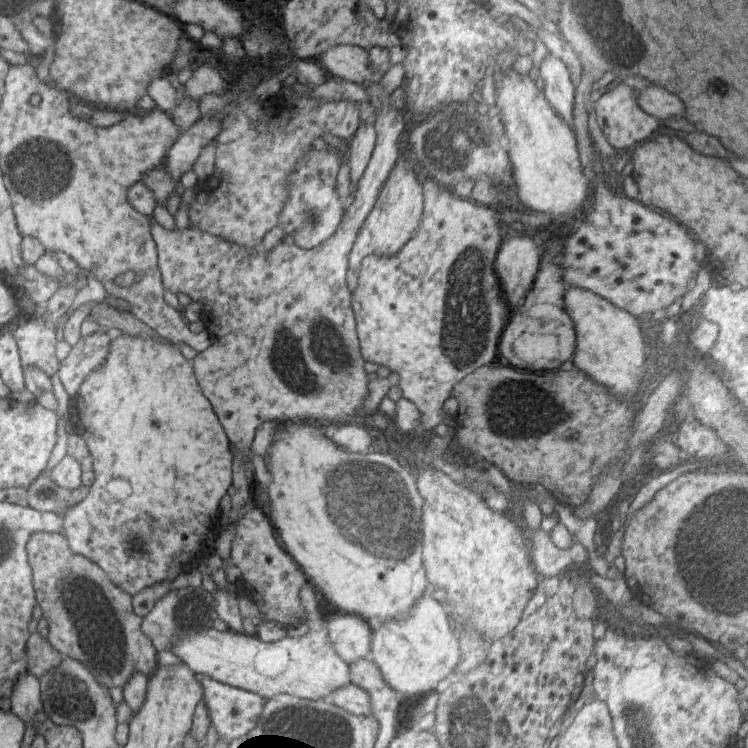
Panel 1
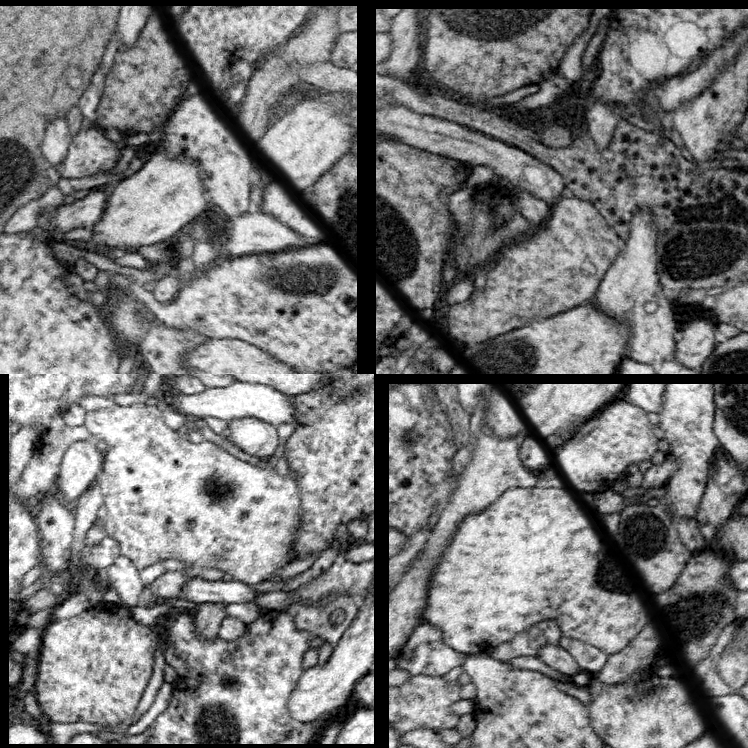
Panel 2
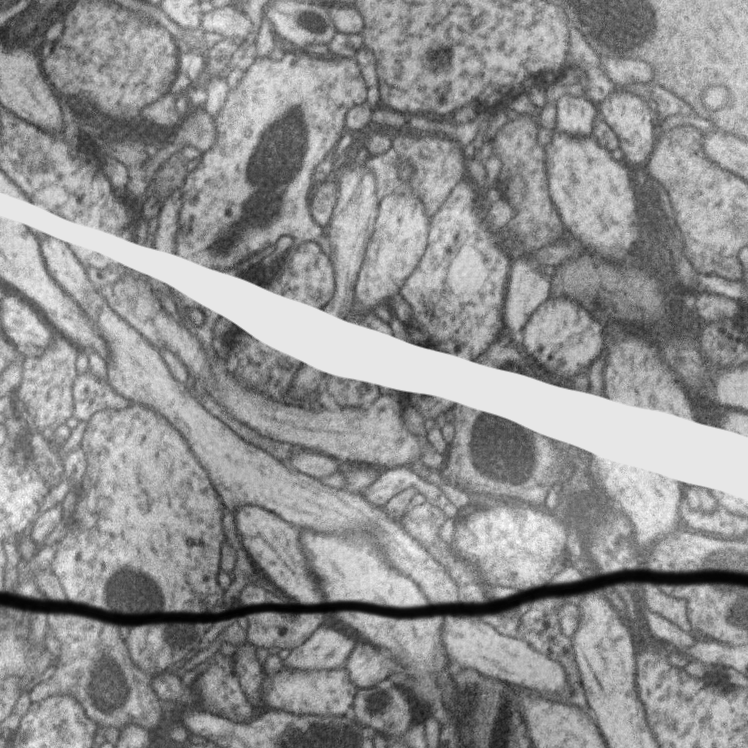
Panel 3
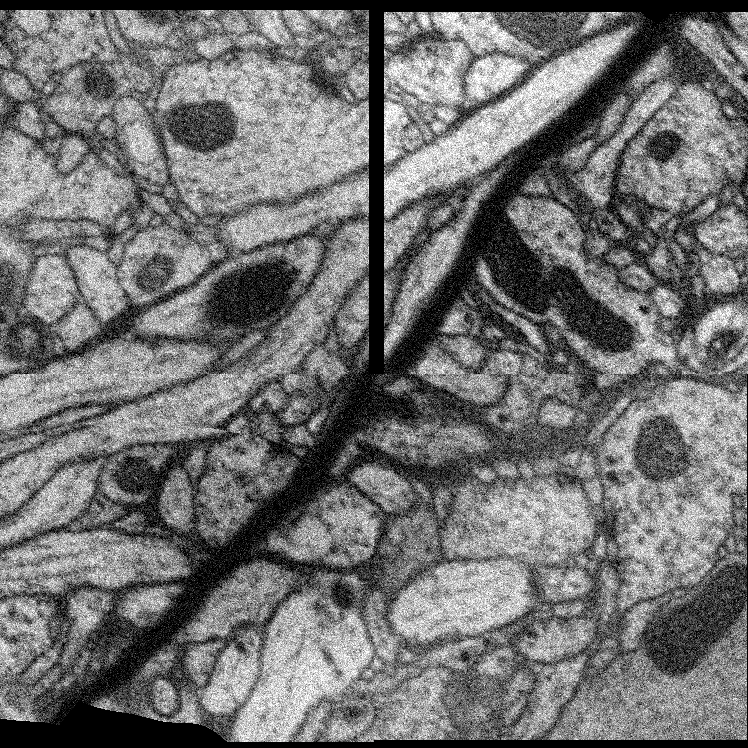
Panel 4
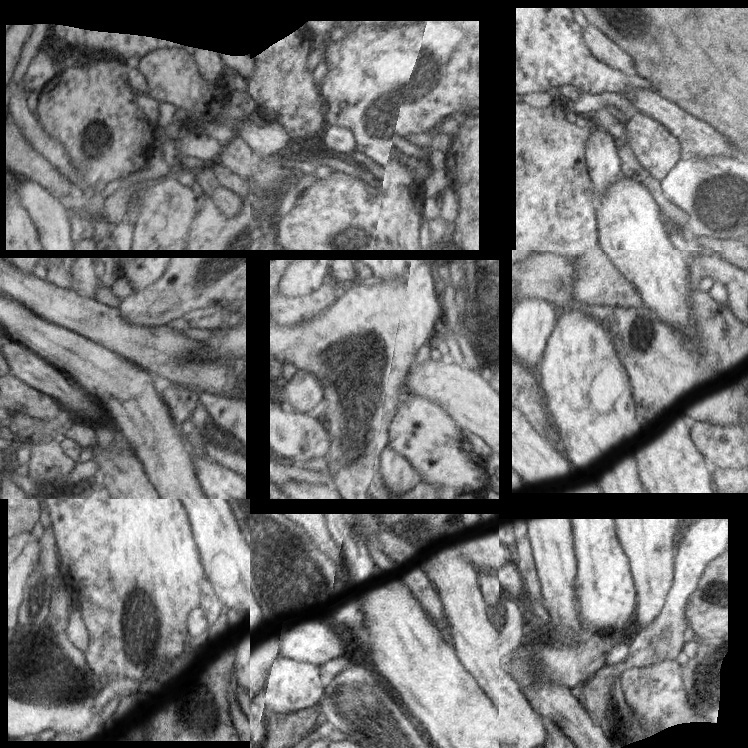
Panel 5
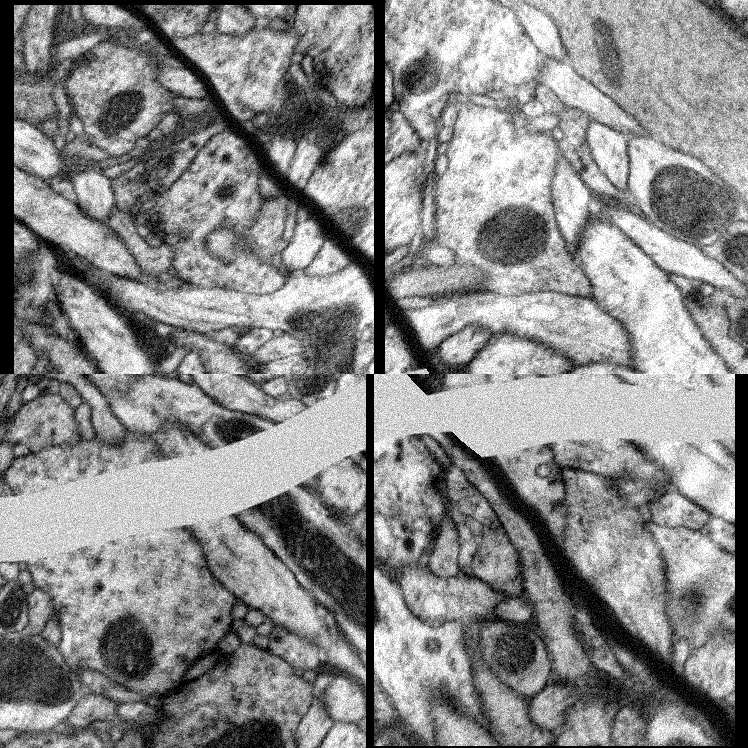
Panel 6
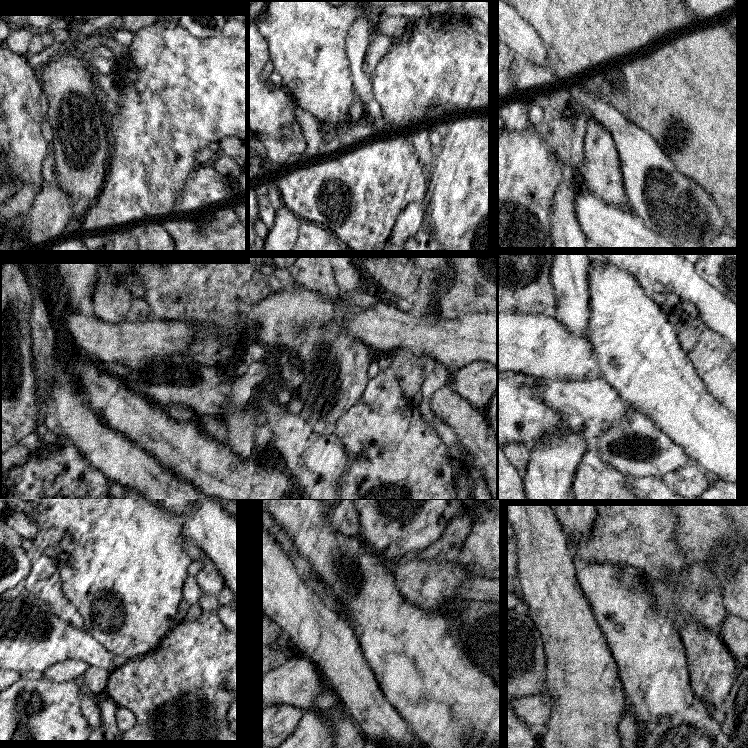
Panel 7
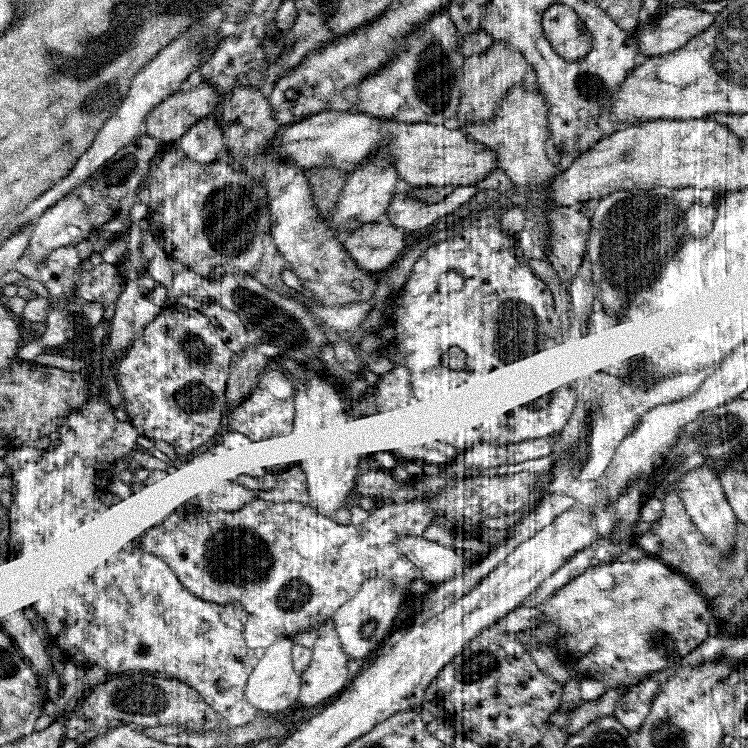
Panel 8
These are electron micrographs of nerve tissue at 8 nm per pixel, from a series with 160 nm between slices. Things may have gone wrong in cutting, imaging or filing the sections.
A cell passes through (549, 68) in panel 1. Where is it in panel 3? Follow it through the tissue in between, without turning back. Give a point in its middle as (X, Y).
(575, 114)

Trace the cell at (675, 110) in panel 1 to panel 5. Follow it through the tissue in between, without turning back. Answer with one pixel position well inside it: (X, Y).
(604, 49)

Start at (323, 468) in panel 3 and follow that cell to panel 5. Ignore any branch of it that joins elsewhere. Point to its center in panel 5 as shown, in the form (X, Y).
(298, 437)

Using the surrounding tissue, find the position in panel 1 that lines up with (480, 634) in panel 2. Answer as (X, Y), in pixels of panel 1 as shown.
(88, 421)

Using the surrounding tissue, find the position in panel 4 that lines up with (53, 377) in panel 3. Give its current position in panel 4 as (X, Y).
(450, 86)

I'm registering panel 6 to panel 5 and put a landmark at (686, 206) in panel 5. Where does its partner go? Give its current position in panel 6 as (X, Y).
(654, 210)

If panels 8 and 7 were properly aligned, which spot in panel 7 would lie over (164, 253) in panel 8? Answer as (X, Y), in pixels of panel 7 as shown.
(474, 152)

